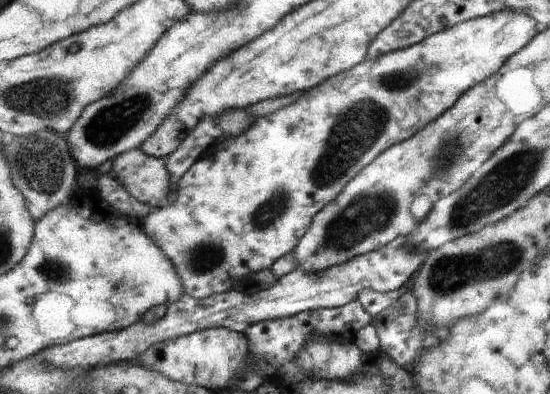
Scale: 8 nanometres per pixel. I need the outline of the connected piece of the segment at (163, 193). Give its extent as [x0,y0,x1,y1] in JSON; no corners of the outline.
[112,148,175,209]

